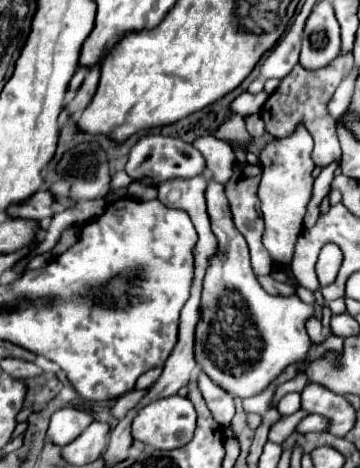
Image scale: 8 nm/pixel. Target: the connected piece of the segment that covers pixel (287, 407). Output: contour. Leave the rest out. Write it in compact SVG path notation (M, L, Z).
M296 395L296 397L284 397L283 404L278 404L278 411L284 417L296 413L298 409L300 409L300 395Z

